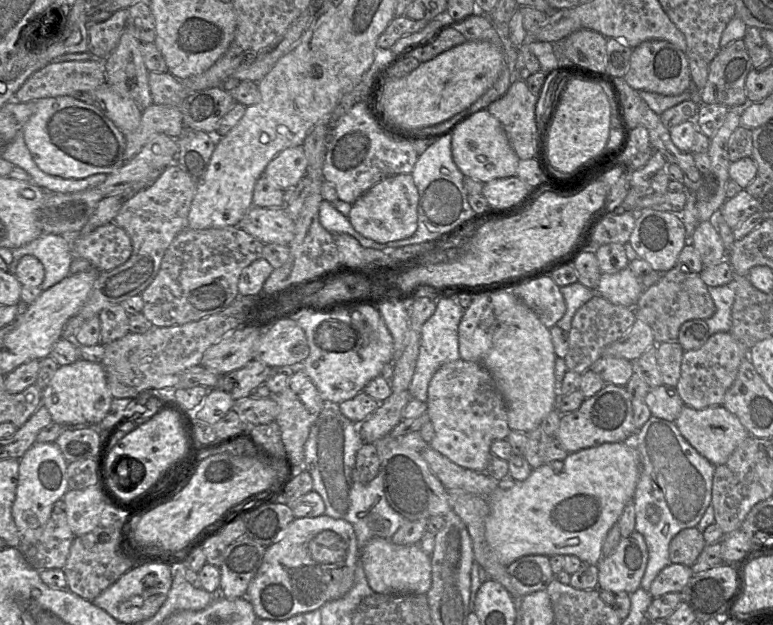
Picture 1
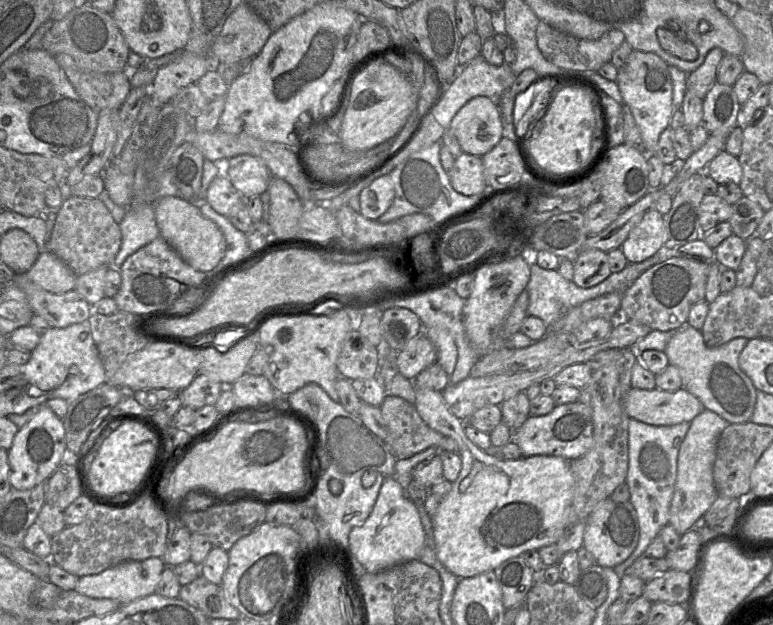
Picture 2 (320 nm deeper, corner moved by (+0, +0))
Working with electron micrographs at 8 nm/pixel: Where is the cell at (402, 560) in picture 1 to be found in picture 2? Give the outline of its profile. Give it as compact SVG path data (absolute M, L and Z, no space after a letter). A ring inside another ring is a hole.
M384 478L371 514L362 525L351 529L349 543L354 556L367 572L384 571L418 560L426 543L426 534L416 505L407 497L405 489L395 478Z

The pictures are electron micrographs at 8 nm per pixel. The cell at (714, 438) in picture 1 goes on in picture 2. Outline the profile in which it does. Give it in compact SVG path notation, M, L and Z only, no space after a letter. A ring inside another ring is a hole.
M632 387L623 399L623 408L630 419L654 426L671 426L683 422L690 423L705 410L700 400L684 388L676 391L664 391L657 387L652 390Z

